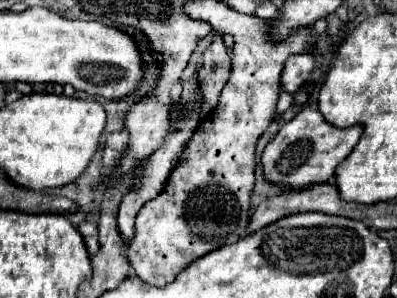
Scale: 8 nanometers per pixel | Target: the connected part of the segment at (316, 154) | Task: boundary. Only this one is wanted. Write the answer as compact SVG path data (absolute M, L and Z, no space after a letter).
M303 108L293 116L293 120L285 122L277 136L267 144L263 152L263 170L271 182L283 184L287 188L307 188L317 182L333 182L333 174L337 166L349 156L363 134L363 126L339 128L331 126L319 112L319 108Z

